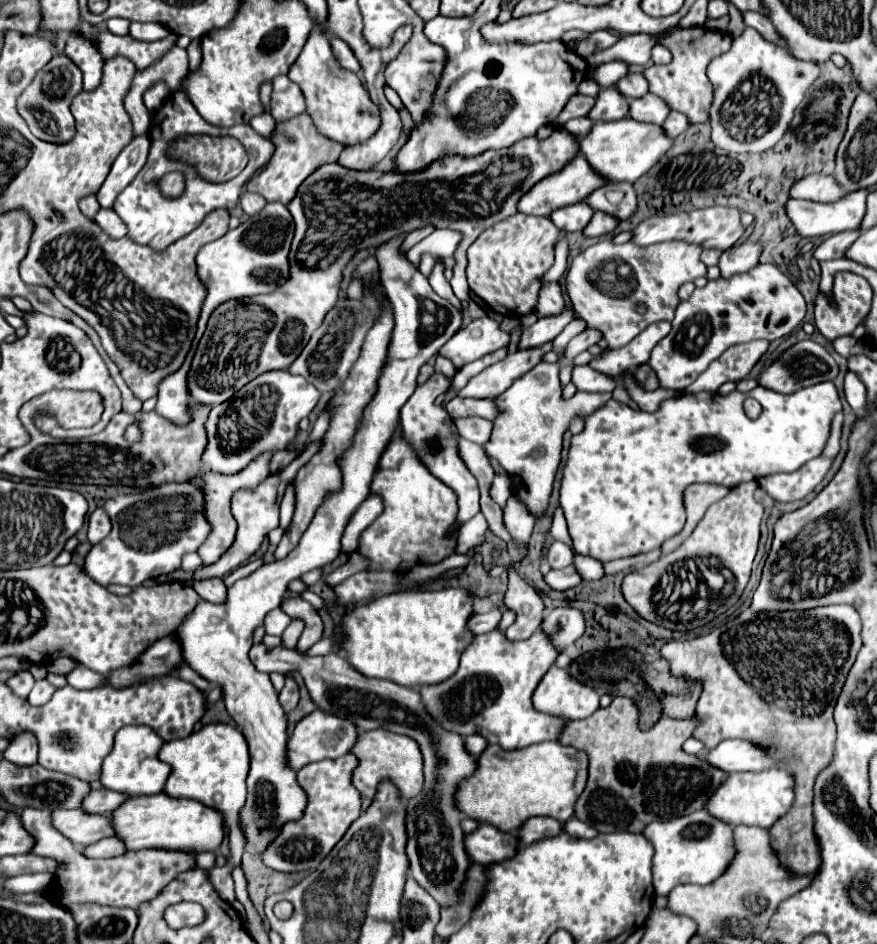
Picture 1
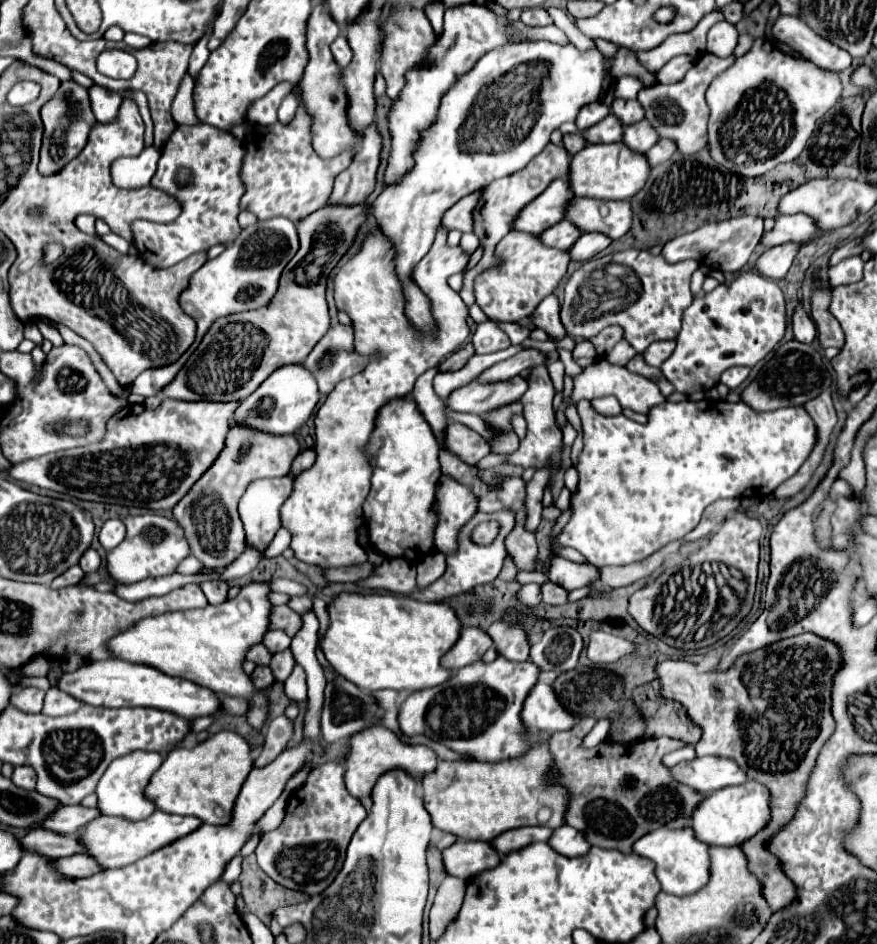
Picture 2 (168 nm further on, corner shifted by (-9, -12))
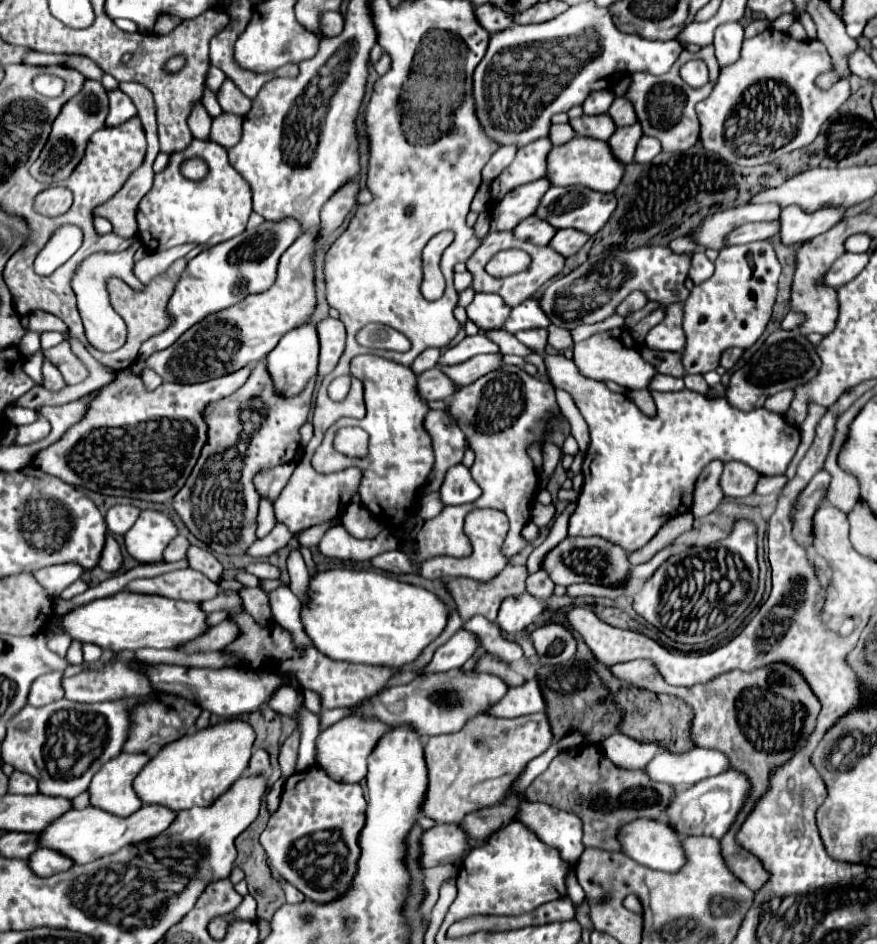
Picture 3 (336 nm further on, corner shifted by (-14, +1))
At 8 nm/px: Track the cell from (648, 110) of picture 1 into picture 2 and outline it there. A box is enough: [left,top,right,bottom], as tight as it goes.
[623,119,661,151]

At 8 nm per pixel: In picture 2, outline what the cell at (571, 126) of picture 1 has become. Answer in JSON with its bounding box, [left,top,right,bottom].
[563,133,587,155]

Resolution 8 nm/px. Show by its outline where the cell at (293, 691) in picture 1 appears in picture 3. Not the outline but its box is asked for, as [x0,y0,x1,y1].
[248,750,270,776]

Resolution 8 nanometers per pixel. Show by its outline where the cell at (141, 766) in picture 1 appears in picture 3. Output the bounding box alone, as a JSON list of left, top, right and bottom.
[88,754,150,816]

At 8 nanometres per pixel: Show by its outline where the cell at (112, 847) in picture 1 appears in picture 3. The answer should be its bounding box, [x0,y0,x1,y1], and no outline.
[28,848,72,876]

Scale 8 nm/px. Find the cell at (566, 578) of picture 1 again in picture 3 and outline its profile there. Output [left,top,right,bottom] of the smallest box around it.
[526,570,554,602]

